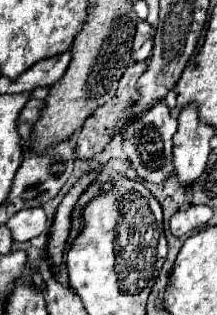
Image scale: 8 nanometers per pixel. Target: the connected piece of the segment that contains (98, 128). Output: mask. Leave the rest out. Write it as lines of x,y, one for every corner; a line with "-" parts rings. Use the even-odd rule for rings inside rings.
148,61
128,65
124,77
122,77
120,83
118,83
116,95
114,95
108,103
104,103
102,107
98,107
98,109
86,119
86,123
82,125
82,131
80,131
80,135
78,135
78,141
76,141
76,159
92,159
92,157
96,157
98,153
104,151
104,147
106,147
106,145
110,143
110,139
118,133
118,129
124,127
126,117
128,117
128,109
132,109
132,105
134,105
134,101
136,101
136,81
138,81
138,77
146,71
146,67
148,67

